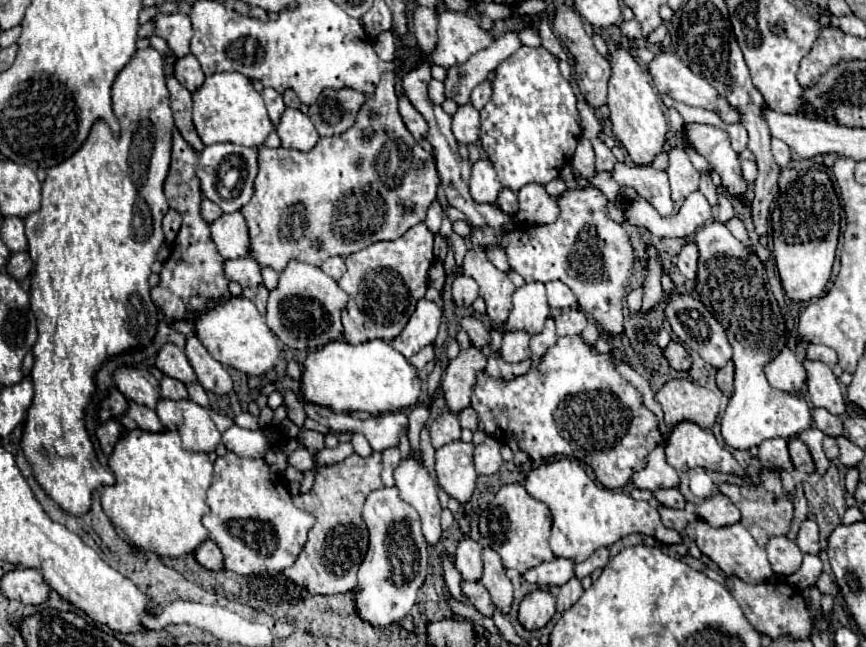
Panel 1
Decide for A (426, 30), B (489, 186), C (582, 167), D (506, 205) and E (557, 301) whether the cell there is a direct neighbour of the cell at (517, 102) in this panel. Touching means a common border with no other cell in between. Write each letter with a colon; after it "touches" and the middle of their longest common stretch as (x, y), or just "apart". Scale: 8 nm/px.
A: apart
B: touches (495, 171)
C: touches (574, 149)
D: touches (509, 189)
E: apart

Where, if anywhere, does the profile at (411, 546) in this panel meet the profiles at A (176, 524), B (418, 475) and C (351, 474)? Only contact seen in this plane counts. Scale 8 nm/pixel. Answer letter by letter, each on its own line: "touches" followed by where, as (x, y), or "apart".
A: apart
B: touches (416, 512)
C: touches (368, 534)

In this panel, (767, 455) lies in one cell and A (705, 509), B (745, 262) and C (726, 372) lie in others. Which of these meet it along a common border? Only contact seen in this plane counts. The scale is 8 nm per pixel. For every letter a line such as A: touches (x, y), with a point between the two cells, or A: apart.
A: apart
B: touches (770, 438)
C: apart

